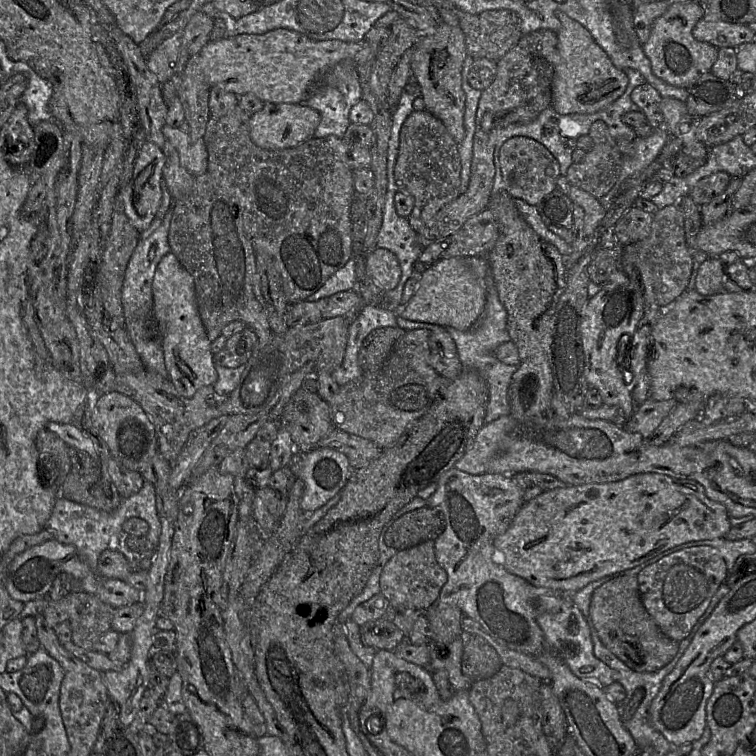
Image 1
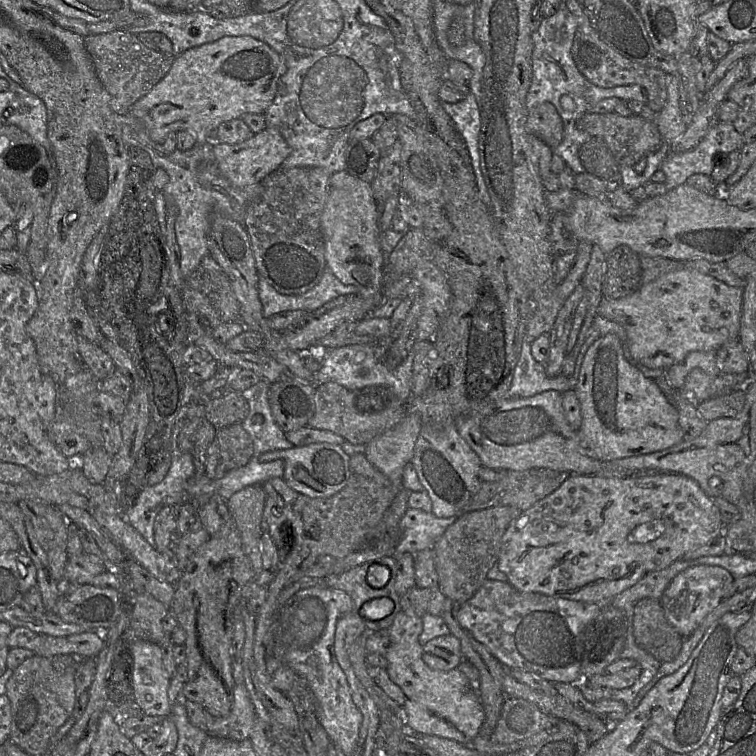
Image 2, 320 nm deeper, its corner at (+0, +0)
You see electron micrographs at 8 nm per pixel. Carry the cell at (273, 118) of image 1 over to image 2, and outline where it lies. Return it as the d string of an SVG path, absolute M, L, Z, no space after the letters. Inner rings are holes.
M267 126L243 142L217 143L213 147L213 153L221 174L234 186L247 187L262 183L269 174L276 171L291 153L291 148L277 128Z

